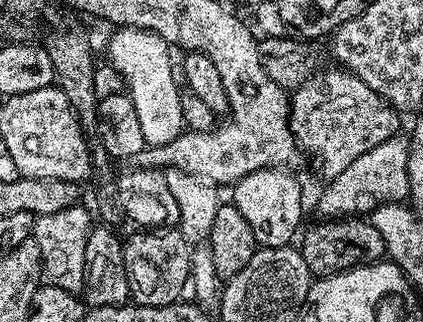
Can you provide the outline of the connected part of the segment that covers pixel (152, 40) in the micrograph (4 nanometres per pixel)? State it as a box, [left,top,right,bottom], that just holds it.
[108,27,186,147]

